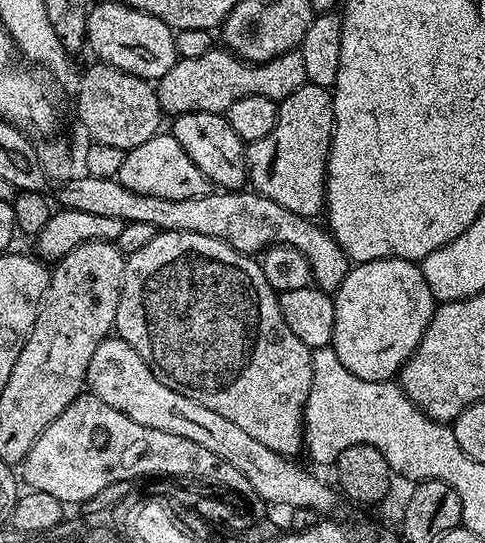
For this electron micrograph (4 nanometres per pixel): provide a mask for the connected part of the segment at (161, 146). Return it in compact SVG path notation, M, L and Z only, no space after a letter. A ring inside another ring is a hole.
M158 133L151 137L151 141L143 141L143 145L126 151L123 169L119 169L116 180L135 193L150 194L151 197L171 201L199 198L211 191L209 178L202 173L199 165L195 165L195 161L191 161L191 157L187 157L183 145L179 145L171 133Z

